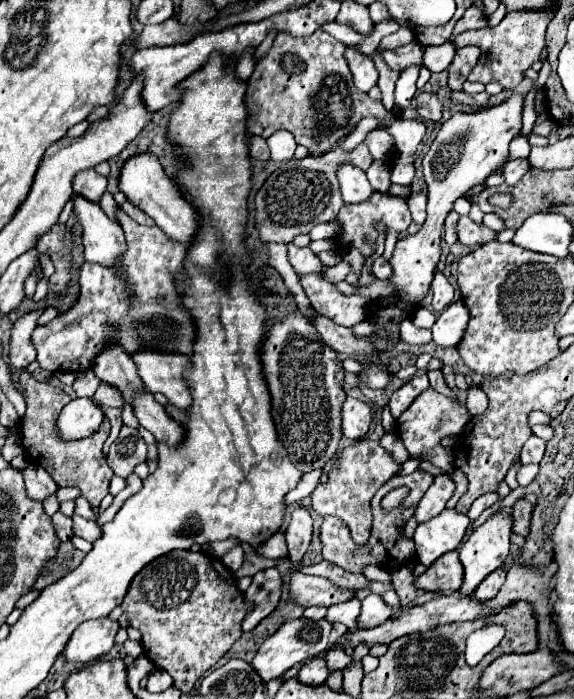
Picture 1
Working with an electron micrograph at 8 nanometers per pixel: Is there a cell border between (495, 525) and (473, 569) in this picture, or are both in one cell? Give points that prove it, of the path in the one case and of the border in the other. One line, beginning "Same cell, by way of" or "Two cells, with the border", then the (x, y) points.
Same cell, by way of (493, 550)

